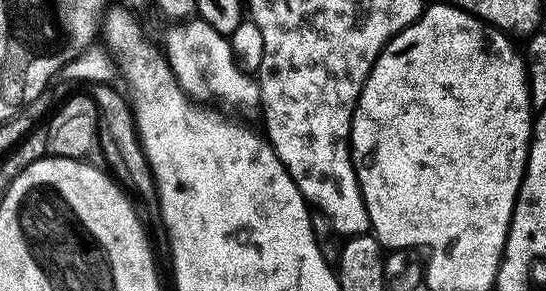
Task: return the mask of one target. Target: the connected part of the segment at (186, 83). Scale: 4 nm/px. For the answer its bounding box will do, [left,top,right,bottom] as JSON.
[166,18,259,104]

